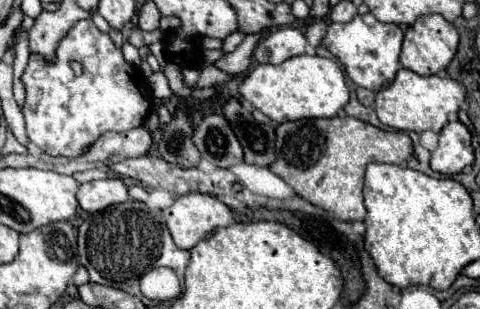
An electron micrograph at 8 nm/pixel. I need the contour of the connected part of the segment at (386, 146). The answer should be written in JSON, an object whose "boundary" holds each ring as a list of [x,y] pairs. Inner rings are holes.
{"boundary":[[[357,118],[295,120],[277,128],[277,162],[271,172],[281,176],[301,198],[331,212],[337,220],[363,220],[363,174],[369,162],[403,164],[413,154],[413,142],[405,132],[381,130]],[[409,142],[409,144],[407,144]]]}

